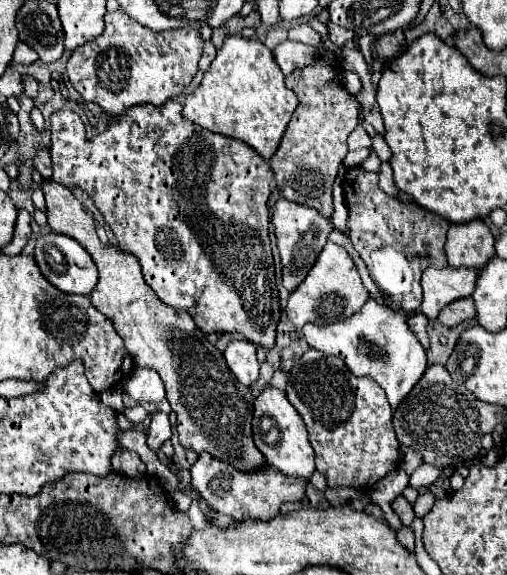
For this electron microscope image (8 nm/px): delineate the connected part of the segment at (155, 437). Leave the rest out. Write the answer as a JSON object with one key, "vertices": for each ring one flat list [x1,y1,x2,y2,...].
{"vertices":[[156,412,152,416,152,422,150,422,150,428,148,428,148,448,158,452,162,442,166,442,168,438,172,436,170,432,170,422,168,422,168,414,164,412]]}

